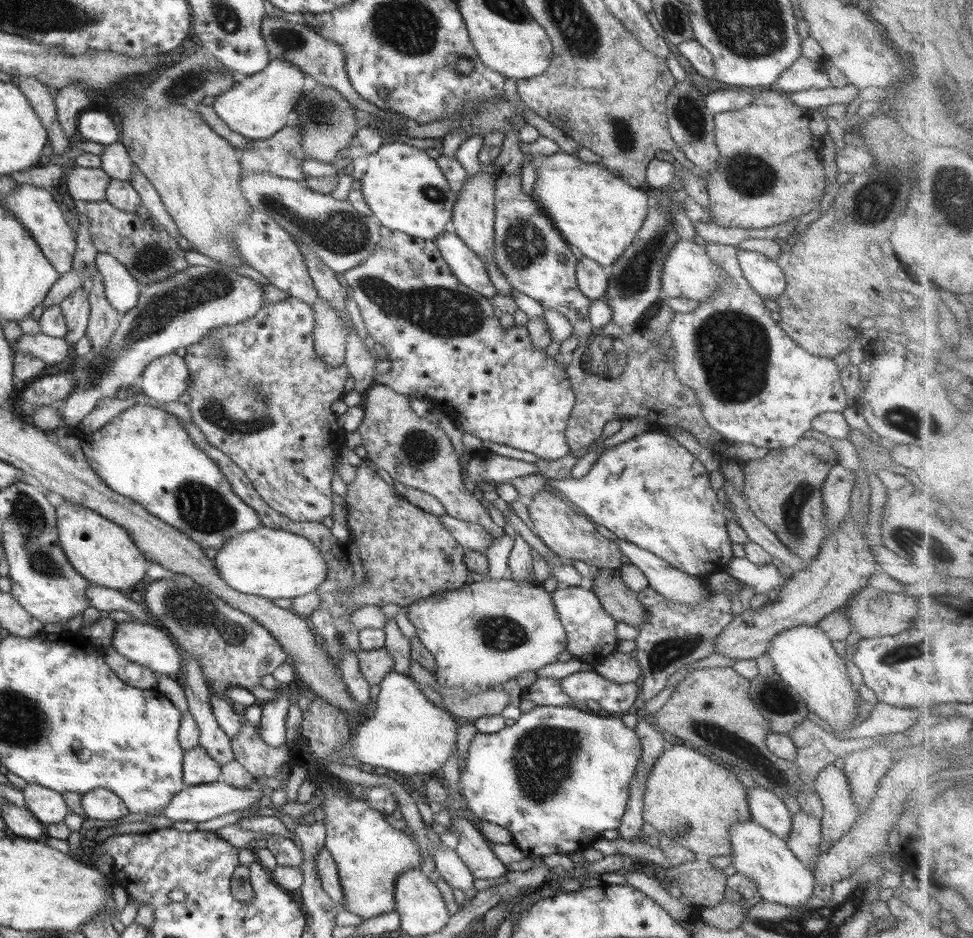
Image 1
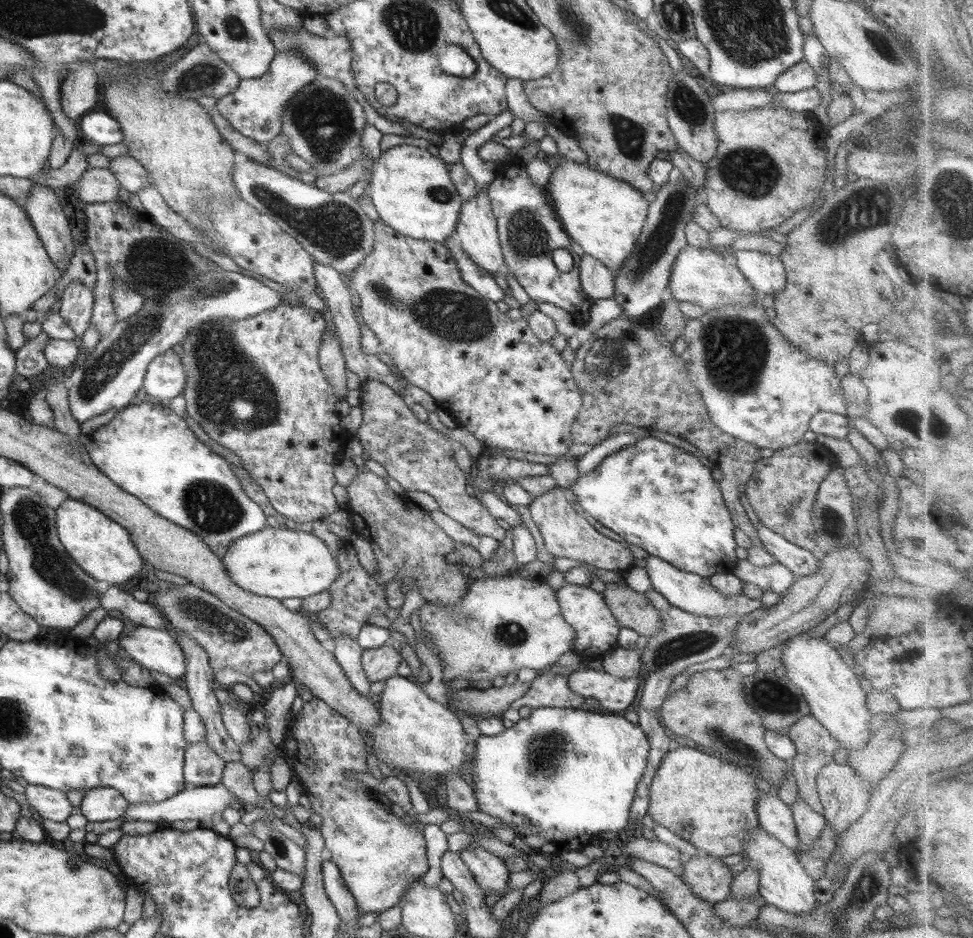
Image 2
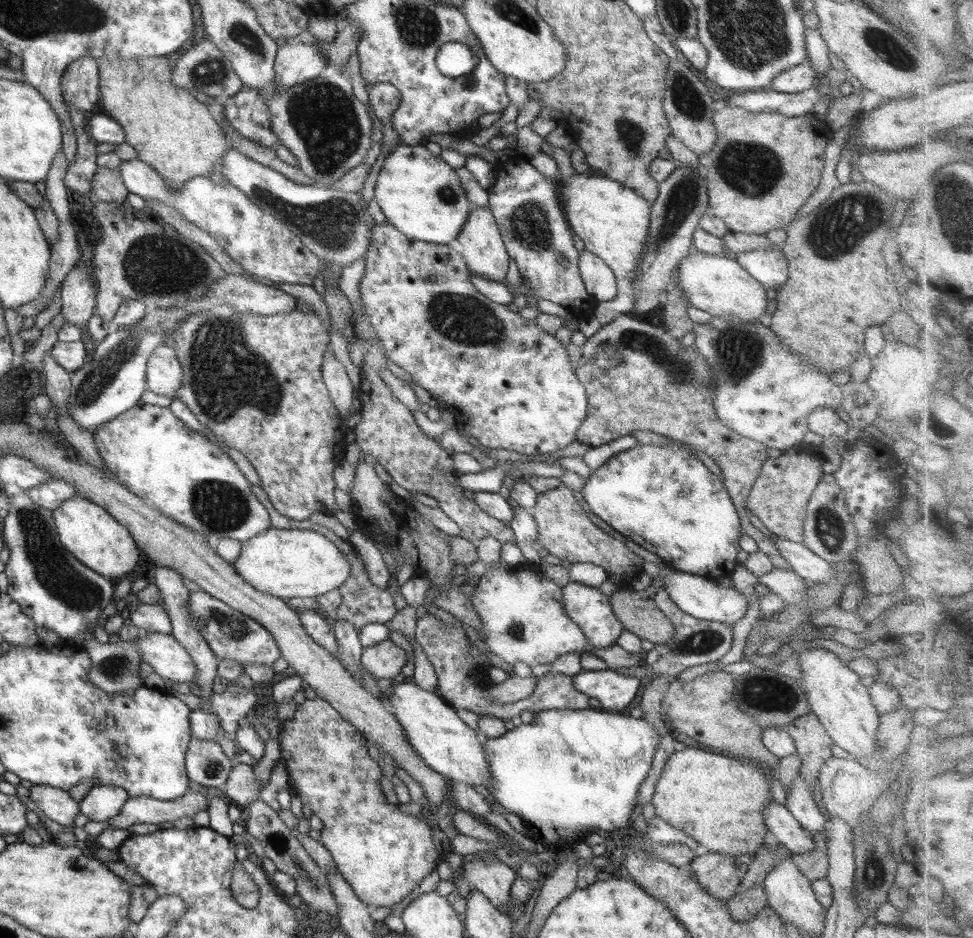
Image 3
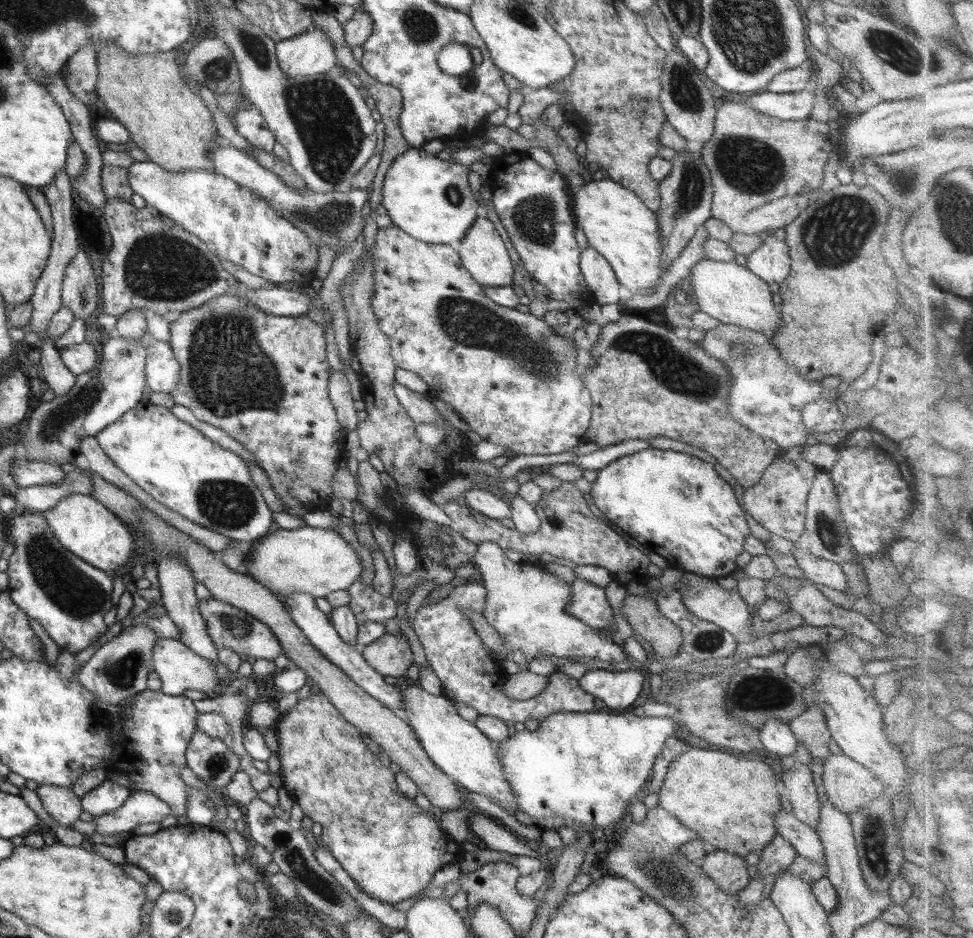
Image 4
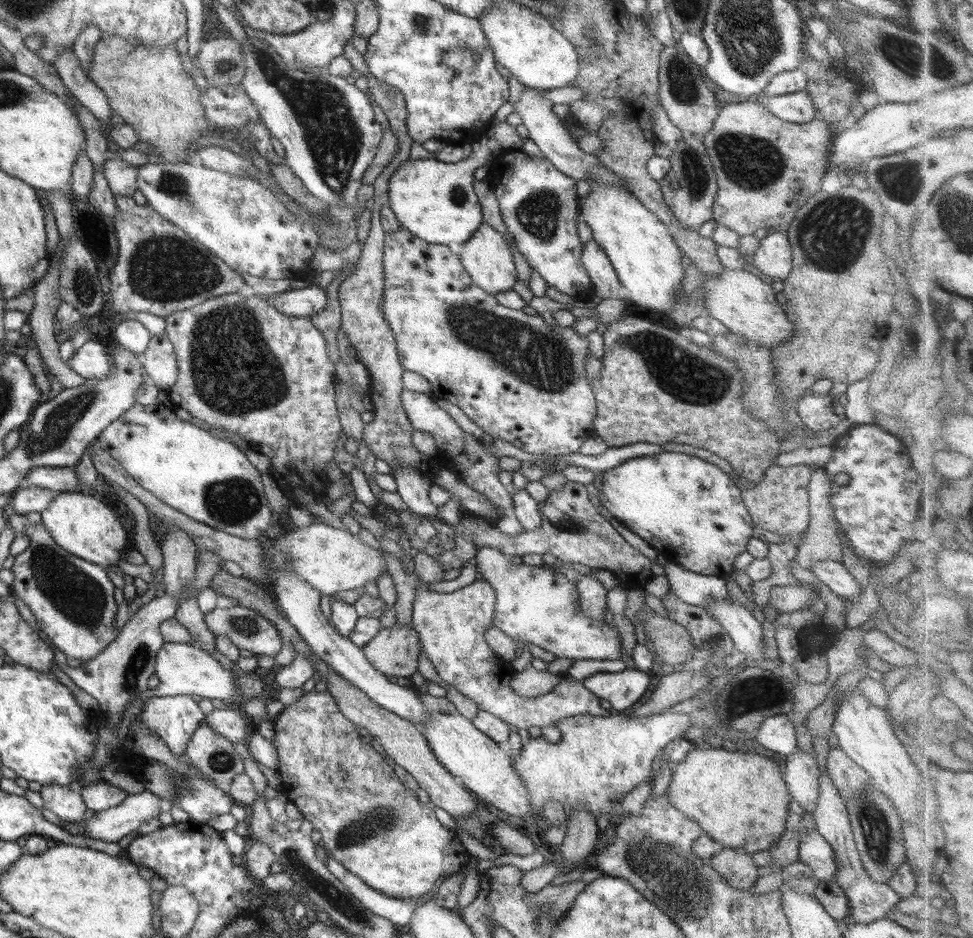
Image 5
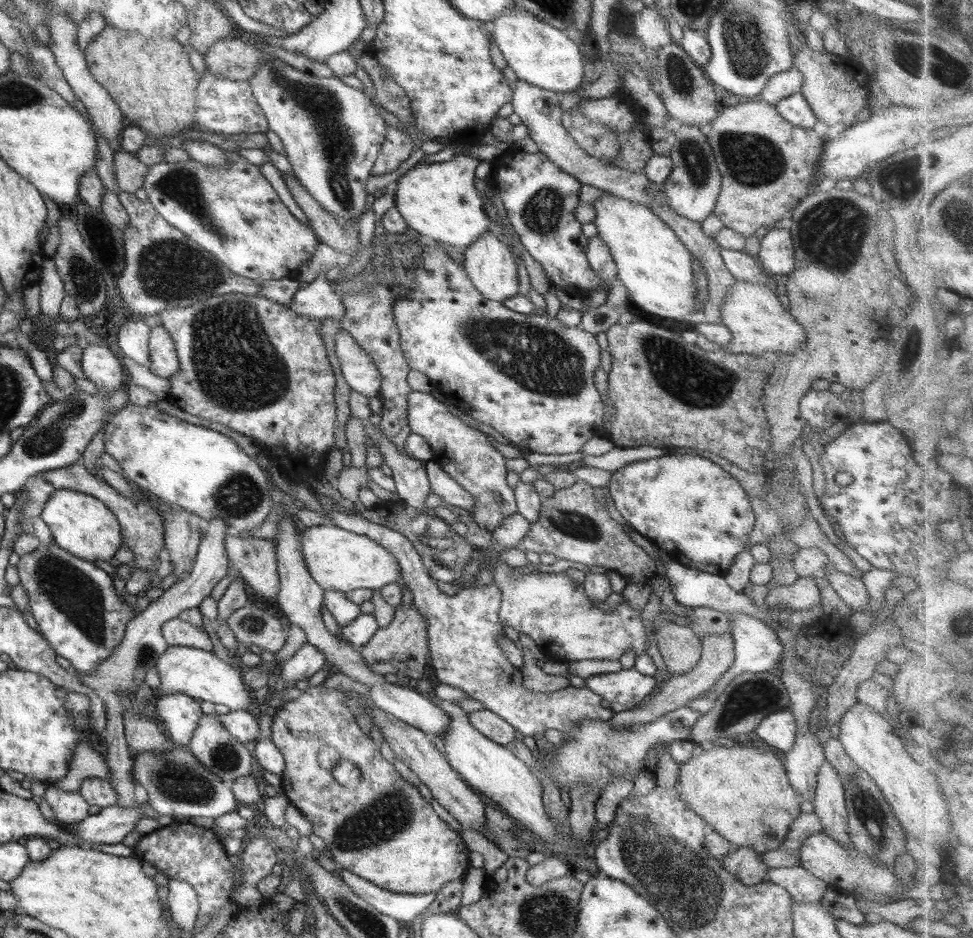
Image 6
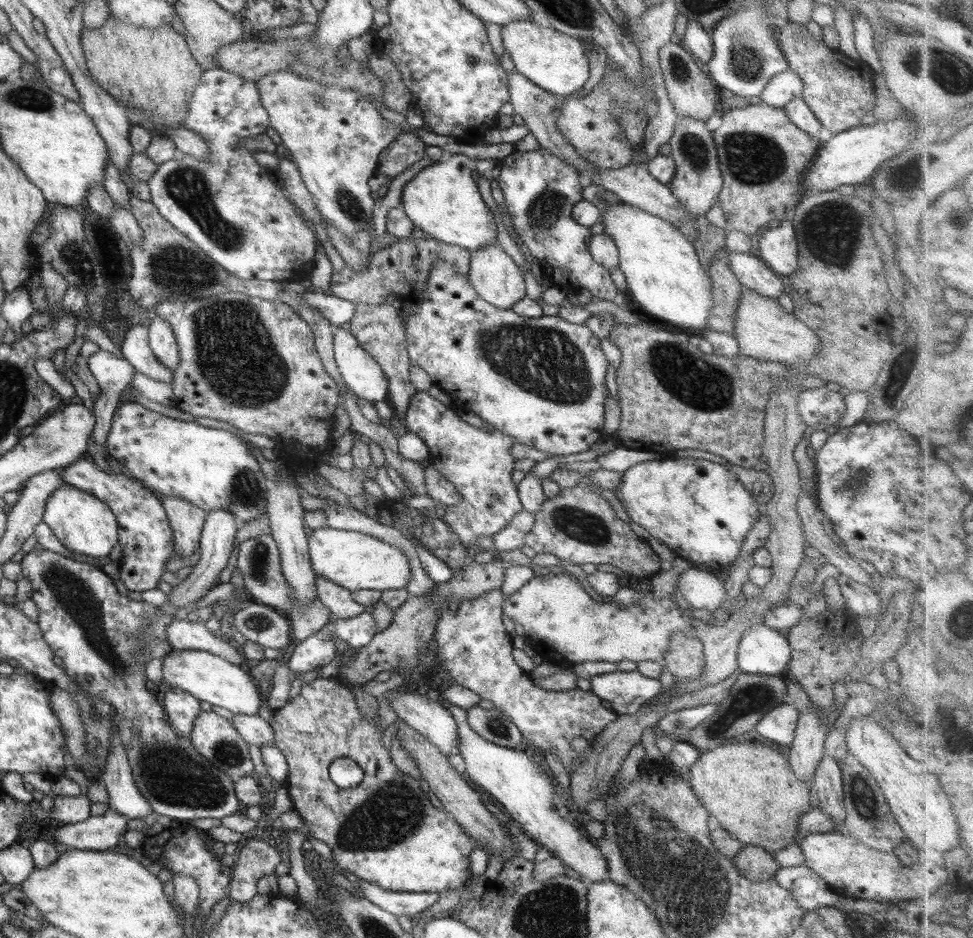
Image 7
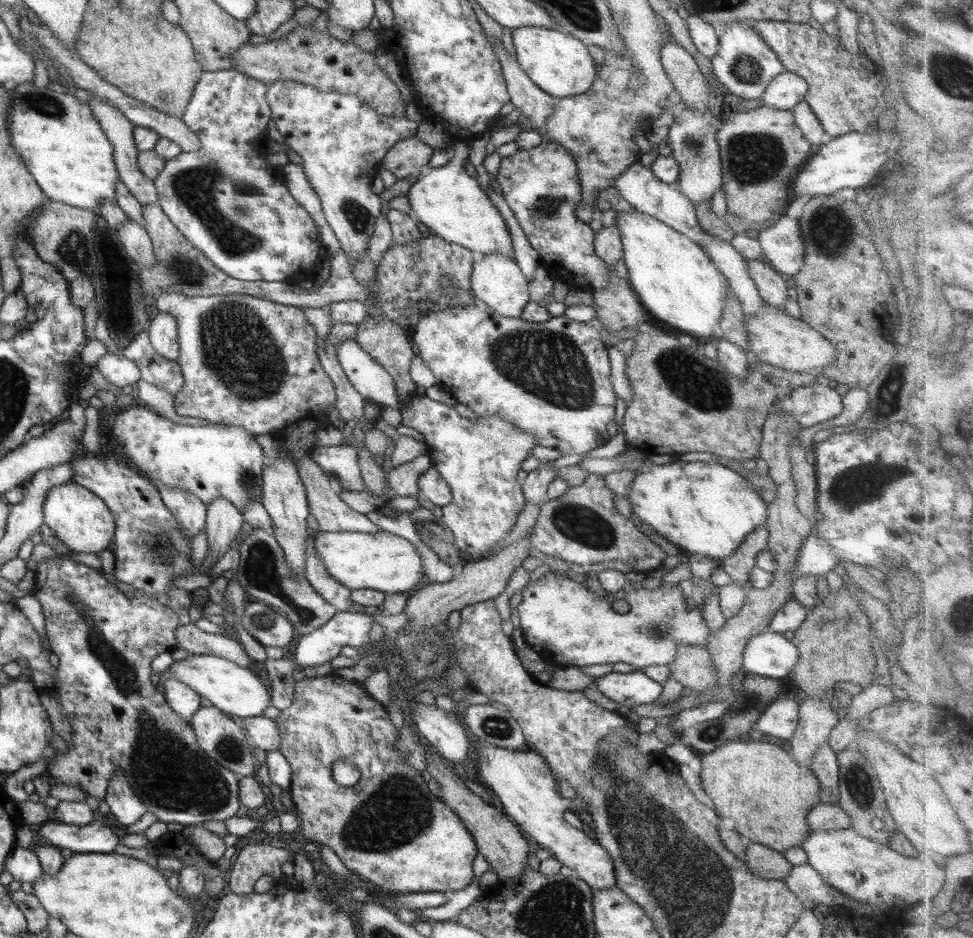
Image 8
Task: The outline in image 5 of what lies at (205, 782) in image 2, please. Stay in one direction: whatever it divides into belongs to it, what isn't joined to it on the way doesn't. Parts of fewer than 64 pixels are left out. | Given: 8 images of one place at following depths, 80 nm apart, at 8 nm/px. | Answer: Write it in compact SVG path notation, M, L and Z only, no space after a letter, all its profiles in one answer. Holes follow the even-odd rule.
M202 720L201 726L194 731L189 740L185 756L188 763L198 768L199 772L204 775L205 779L209 779L218 787L218 789L226 793L232 782L238 774L244 774L244 763L242 763L242 755L236 752L236 749L225 736L214 732L208 723Z

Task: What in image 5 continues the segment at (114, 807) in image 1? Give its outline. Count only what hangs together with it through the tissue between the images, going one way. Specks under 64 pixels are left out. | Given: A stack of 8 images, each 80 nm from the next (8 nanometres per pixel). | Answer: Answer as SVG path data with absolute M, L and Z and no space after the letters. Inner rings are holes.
M102 778L77 789L81 792L87 808L95 813L117 807L129 795L124 790L109 784L108 781L102 780Z

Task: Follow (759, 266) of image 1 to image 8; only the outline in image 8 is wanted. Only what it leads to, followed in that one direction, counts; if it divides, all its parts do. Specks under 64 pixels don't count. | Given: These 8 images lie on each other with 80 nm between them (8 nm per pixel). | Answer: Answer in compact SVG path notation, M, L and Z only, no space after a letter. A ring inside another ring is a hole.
M780 217L773 226L754 234L766 262L788 278L798 274L804 264L804 240L798 219Z

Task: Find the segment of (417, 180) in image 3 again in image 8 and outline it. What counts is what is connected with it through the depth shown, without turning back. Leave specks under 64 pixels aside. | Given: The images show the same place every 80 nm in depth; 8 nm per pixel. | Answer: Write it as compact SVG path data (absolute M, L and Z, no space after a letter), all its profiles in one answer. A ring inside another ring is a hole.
M454 139L450 162L440 168L425 169L410 188L406 196L410 208L433 235L444 241L458 244L472 252L484 255L498 253L514 260L511 234L504 219L480 188L478 180L466 172L464 164L469 160L469 152L467 140Z

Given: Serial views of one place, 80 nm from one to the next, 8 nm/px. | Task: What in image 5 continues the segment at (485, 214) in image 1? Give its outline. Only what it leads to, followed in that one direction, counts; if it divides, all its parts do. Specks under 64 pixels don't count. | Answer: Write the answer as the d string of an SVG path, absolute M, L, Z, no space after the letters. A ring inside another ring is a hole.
M482 222L482 226L474 232L474 236L463 245L459 257L471 279L487 294L498 296L500 292L510 292L517 281L512 252L505 238L486 222Z

